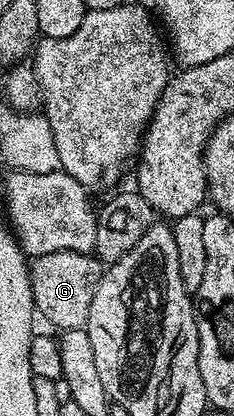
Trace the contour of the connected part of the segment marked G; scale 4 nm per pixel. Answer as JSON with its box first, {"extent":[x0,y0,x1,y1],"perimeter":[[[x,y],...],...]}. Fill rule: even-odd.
{"extent":[30,252,104,331],"perimeter":[[[48,252],[30,262],[30,283],[34,308],[55,326],[55,331],[81,330],[88,320],[88,308],[92,308],[92,296],[96,296],[96,284],[100,284],[104,266],[94,254],[80,252]]]}

